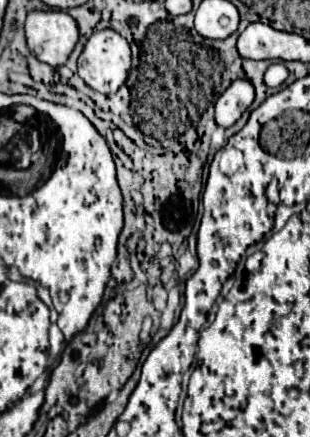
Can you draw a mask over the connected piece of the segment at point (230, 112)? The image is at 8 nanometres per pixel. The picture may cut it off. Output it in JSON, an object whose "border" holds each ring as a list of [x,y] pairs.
{"border":[[[235,80],[217,100],[215,104],[215,122],[221,128],[233,126],[241,114],[251,106],[255,98],[253,84],[249,80]]]}

